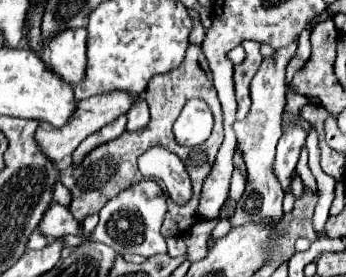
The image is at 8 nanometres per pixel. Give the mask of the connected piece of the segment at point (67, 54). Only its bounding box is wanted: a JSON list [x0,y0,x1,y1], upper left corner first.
[49,29,85,83]

